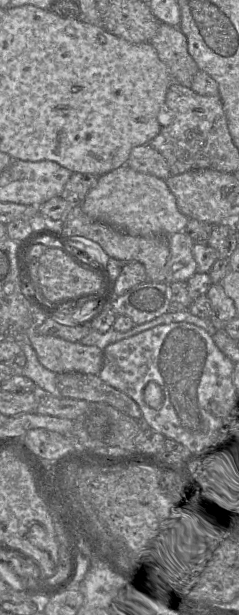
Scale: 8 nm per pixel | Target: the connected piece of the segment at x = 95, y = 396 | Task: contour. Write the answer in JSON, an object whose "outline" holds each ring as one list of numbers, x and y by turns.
{"outline":[[70,372,57,374,56,385,64,398,104,402,142,422,137,403,122,391,105,383,99,375]]}

